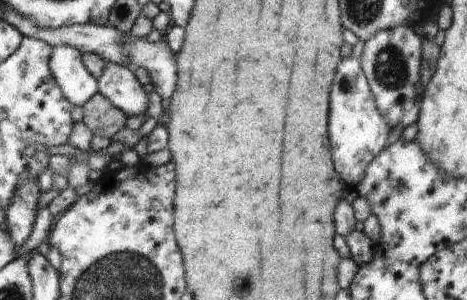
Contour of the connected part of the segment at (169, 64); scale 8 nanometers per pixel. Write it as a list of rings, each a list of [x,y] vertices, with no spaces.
[[[122,33],[122,35],[130,39],[124,45],[128,65],[135,65],[130,68],[144,68],[152,79],[154,92],[161,100],[171,99],[174,96],[174,87],[176,87],[176,63],[174,63],[176,54],[165,41],[151,43],[132,33]]]

